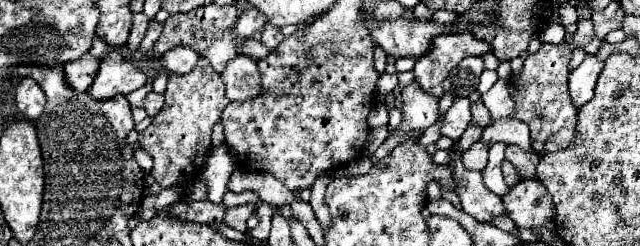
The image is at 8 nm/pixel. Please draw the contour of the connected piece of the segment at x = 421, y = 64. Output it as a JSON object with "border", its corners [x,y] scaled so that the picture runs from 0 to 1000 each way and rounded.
{"border":[[[714,134],[714,142],[692,142],[680,159],[680,199],[667,232],[658,232],[648,248],[648,329],[664,378],[673,378],[677,394],[689,394],[695,370],[689,337],[705,297],[711,264],[730,224],[758,224],[761,175],[736,150],[736,134]]]}

